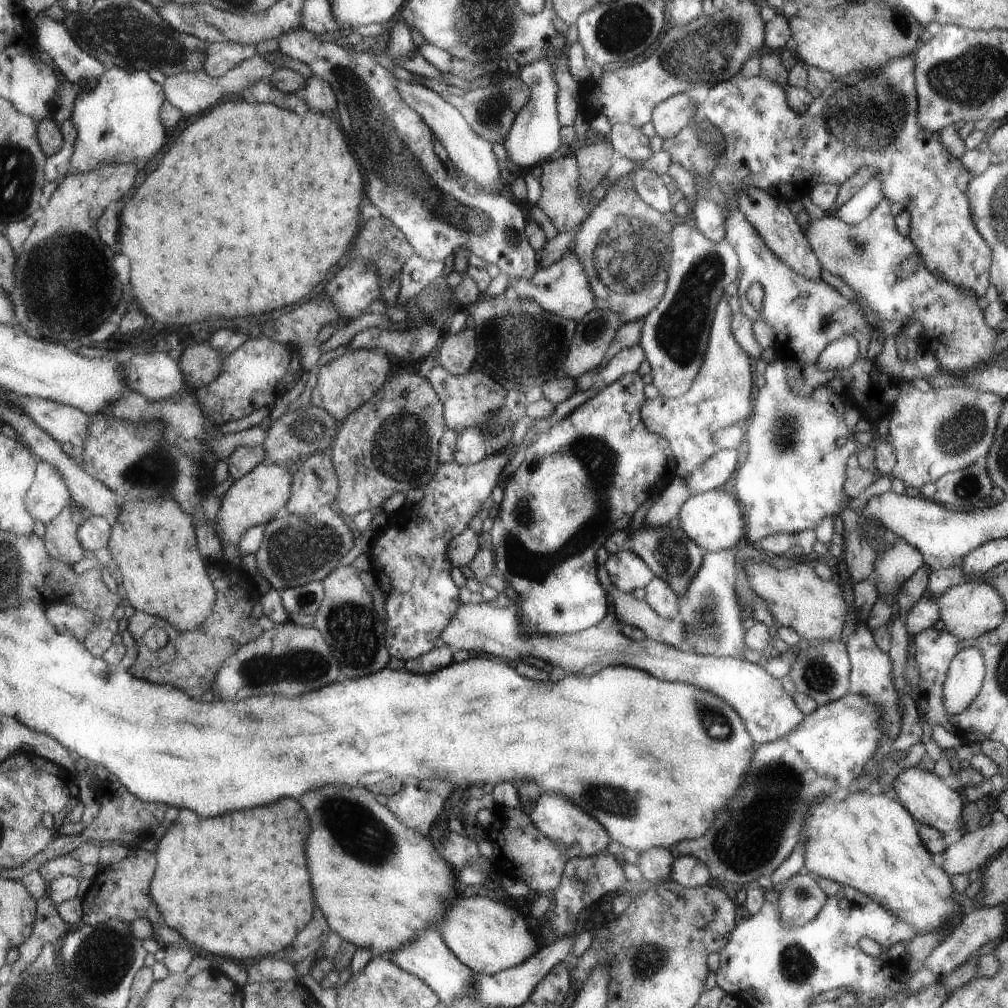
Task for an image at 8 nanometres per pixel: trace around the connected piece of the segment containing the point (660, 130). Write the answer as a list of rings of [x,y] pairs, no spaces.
[[[677,93],[665,98],[653,108],[650,122],[655,136],[667,140],[675,136],[683,126],[691,122],[697,102],[690,94]]]

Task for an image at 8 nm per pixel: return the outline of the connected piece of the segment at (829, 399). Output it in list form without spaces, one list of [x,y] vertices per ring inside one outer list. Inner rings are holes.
[[[779,360],[767,363],[762,376],[763,386],[754,390],[750,414],[744,422],[743,438],[747,444],[747,456],[751,458],[743,458],[743,462],[740,458],[733,480],[733,494],[743,514],[744,532],[755,532],[758,543],[760,539],[775,533],[795,534],[801,530],[813,529],[821,518],[844,511],[850,500],[843,493],[845,462],[859,448],[859,443],[852,437],[852,430],[849,434],[847,426],[843,424],[841,398],[831,388],[817,386],[803,400],[789,388],[789,382],[785,378],[785,366]],[[839,436],[849,438],[849,442],[837,446],[835,440]]]

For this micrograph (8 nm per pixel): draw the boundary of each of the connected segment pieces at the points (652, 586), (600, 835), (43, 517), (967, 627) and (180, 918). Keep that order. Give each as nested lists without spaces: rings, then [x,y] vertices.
[[[654,578],[643,588],[647,607],[663,619],[674,618],[678,614],[678,599],[675,592],[659,578]]]
[[[543,794],[543,804],[535,804],[530,810],[529,818],[543,838],[561,844],[568,851],[570,858],[577,858],[577,856],[583,858],[583,856],[603,852],[610,842],[603,826],[595,821],[595,818],[591,818],[583,810],[571,806],[571,800],[563,798],[559,794]]]
[[[41,459],[34,484],[26,497],[32,518],[45,525],[60,517],[73,502],[72,491],[64,475]]]
[[[962,582],[931,598],[938,611],[938,627],[955,639],[975,639],[990,632],[1004,620],[1005,606],[1000,595],[985,582]]]
[[[285,798],[285,802],[279,802],[277,808],[259,806],[253,810],[237,810],[233,814],[221,814],[215,818],[203,818],[197,812],[181,810],[179,818],[163,834],[155,850],[157,872],[149,894],[159,906],[167,926],[175,928],[191,944],[211,954],[237,960],[277,954],[279,950],[291,946],[295,936],[313,918],[315,902],[303,848],[307,834],[307,814],[303,806],[293,798]]]

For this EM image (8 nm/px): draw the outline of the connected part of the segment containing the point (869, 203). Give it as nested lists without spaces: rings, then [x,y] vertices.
[[[873,176],[857,194],[853,194],[843,206],[835,210],[834,216],[843,223],[857,224],[873,210],[873,206],[879,204],[879,200],[879,178]]]

